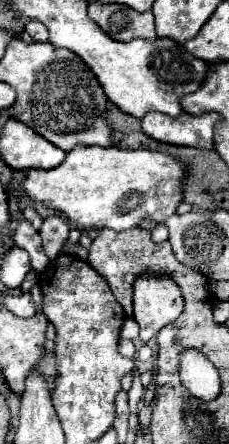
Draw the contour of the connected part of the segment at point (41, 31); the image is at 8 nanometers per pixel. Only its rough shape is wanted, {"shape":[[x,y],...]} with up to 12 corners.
{"shape":[[28,22],[26,32],[34,42],[48,40],[48,28],[42,22]]}

